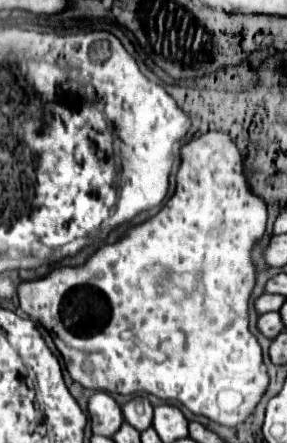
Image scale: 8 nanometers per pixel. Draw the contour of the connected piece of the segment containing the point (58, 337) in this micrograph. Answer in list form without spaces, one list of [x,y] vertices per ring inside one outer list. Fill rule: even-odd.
[[[210,131],[210,133],[200,135],[198,139],[188,141],[182,147],[182,163],[178,169],[176,193],[170,197],[170,201],[162,207],[158,215],[154,215],[152,219],[148,219],[146,223],[138,227],[132,227],[122,241],[114,245],[104,245],[82,267],[64,267],[64,269],[52,271],[48,277],[38,279],[38,281],[22,281],[18,287],[20,307],[24,309],[24,313],[30,315],[30,319],[36,319],[54,335],[56,347],[64,357],[70,377],[78,381],[80,385],[94,391],[108,391],[108,393],[122,393],[122,395],[142,391],[142,393],[152,393],[160,399],[176,399],[182,405],[186,405],[194,415],[204,415],[220,425],[234,427],[246,421],[246,417],[254,411],[262,393],[268,387],[268,375],[260,369],[262,349],[256,337],[248,331],[248,297],[256,283],[254,265],[250,261],[250,249],[254,241],[262,237],[264,229],[266,229],[266,205],[264,201],[260,201],[260,197],[256,197],[248,189],[248,183],[244,181],[244,173],[242,173],[242,157],[234,141],[226,133]]]

